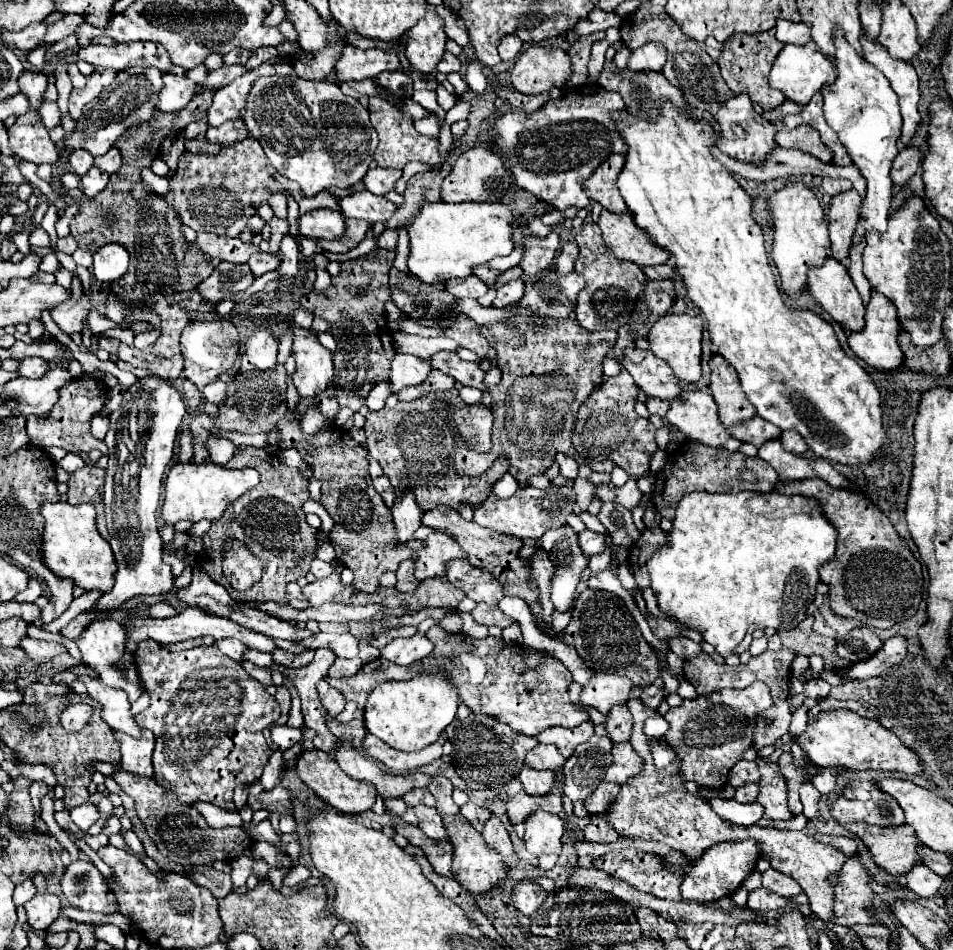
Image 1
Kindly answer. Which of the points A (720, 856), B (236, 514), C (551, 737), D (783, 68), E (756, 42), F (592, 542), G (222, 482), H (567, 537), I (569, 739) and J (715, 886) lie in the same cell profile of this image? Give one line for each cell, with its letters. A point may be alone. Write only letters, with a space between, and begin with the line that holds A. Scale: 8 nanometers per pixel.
A J
B
C I
D
E
F
G
H

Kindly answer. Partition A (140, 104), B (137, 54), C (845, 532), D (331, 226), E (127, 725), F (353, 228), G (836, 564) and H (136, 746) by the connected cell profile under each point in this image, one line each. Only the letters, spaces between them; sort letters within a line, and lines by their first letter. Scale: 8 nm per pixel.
A
B
C G
D
E
F
H

